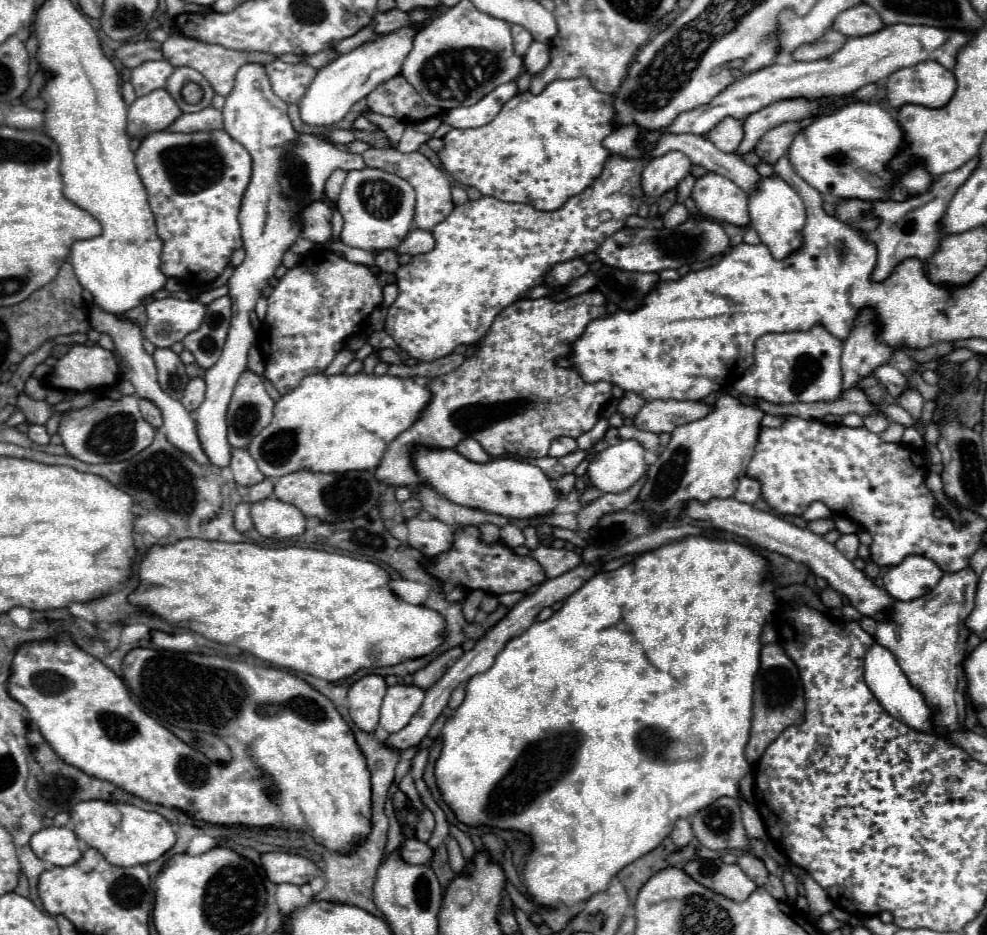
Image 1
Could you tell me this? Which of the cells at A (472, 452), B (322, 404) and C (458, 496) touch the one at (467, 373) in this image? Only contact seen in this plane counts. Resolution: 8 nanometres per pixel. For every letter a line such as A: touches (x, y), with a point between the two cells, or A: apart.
A: touches (478, 442)
B: touches (409, 426)
C: touches (427, 447)

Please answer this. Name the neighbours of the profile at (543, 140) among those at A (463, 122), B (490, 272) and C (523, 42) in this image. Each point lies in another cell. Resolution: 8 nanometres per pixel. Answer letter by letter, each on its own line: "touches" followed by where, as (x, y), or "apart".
A: touches (491, 120)
B: touches (545, 210)
C: apart

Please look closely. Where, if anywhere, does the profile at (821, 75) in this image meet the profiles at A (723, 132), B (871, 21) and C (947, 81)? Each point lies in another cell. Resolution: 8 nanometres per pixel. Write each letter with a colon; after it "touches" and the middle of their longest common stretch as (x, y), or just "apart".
A: touches (723, 119)
B: touches (866, 34)
C: touches (916, 64)

